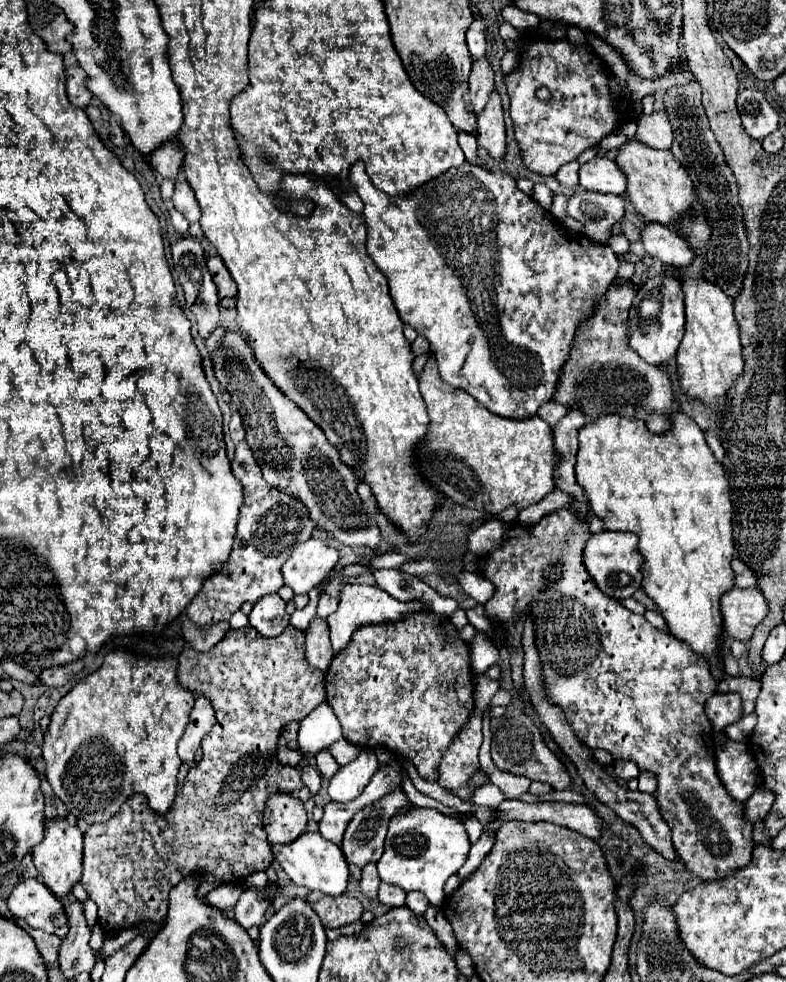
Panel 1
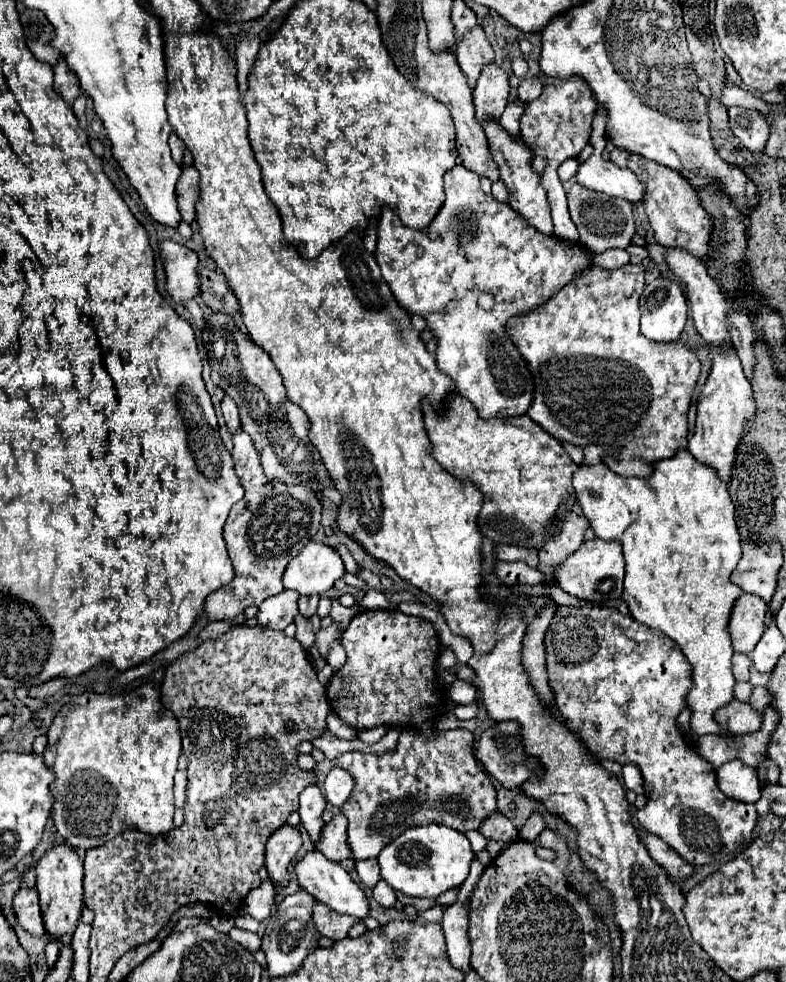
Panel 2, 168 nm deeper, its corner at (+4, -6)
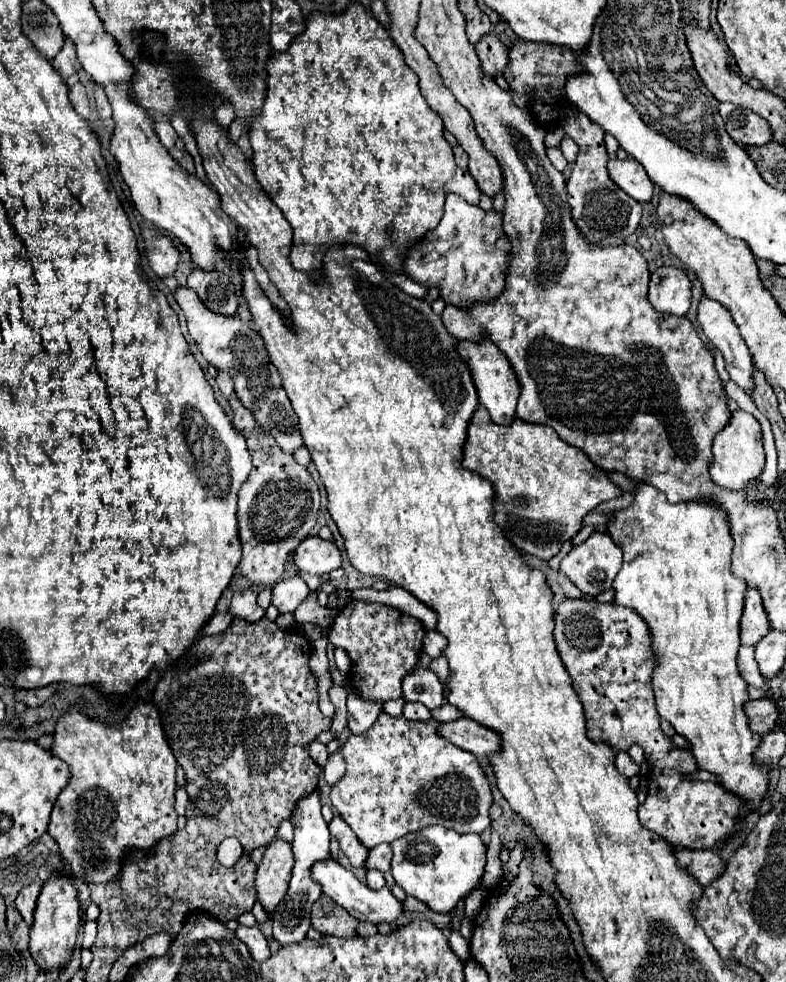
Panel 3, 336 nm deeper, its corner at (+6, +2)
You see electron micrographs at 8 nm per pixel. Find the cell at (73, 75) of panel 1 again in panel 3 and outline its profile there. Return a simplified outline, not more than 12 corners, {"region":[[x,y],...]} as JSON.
{"region":[[65,41],[53,59],[53,67],[63,79],[81,69],[75,47]]}

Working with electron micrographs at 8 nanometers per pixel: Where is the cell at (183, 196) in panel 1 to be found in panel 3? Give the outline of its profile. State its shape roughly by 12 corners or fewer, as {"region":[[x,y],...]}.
{"region":[[169,149],[169,155],[191,175],[195,173],[193,159],[185,149]]}

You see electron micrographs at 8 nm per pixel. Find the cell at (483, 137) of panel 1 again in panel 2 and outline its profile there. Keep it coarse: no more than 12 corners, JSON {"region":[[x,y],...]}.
{"region":[[485,65],[473,91],[477,121],[497,121],[509,97],[507,73]]}

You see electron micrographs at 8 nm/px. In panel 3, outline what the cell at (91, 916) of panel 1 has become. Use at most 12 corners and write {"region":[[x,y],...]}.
{"region":[[95,921],[83,923],[83,949],[89,949],[97,935]]}

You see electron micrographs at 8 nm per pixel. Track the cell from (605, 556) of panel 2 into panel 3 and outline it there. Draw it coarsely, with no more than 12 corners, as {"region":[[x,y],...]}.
{"region":[[593,531],[561,561],[587,597],[611,589],[621,549]]}

